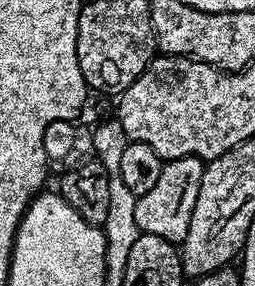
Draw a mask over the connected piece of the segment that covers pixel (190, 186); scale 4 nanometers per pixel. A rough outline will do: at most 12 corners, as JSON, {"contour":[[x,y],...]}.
{"contour":[[205,161],[165,163],[136,197],[143,234],[183,245]]}

